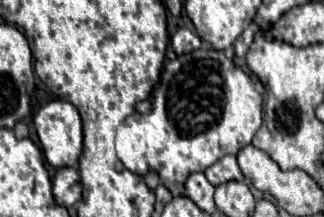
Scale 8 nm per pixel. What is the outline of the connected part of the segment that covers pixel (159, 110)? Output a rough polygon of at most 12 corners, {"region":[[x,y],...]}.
{"region":[[206,44],[166,62],[152,110],[116,154],[184,180],[248,146],[262,124],[252,78]]}

